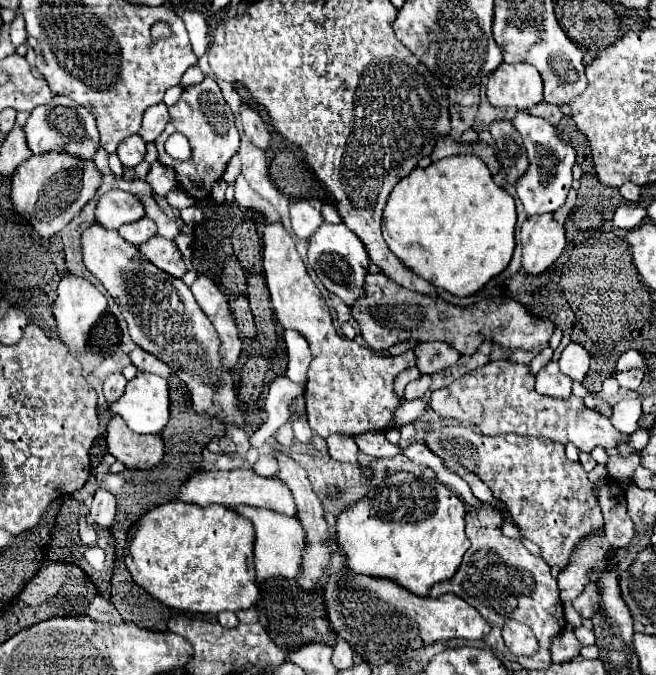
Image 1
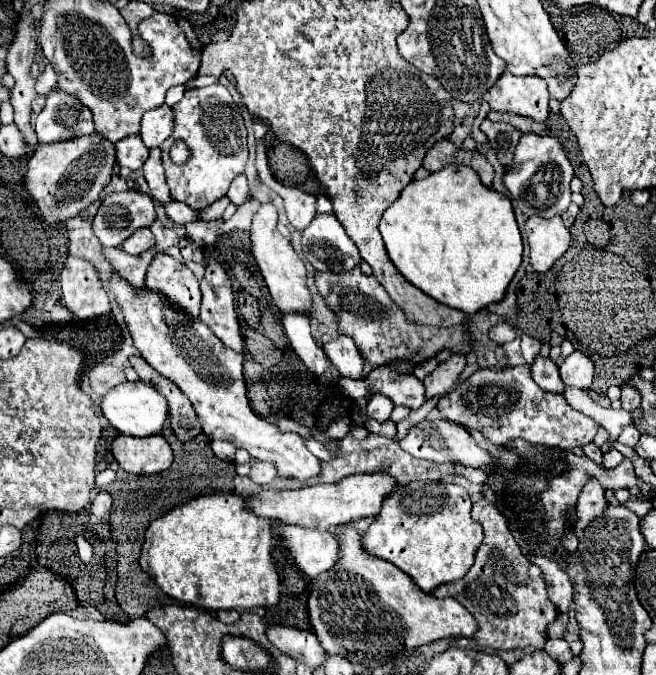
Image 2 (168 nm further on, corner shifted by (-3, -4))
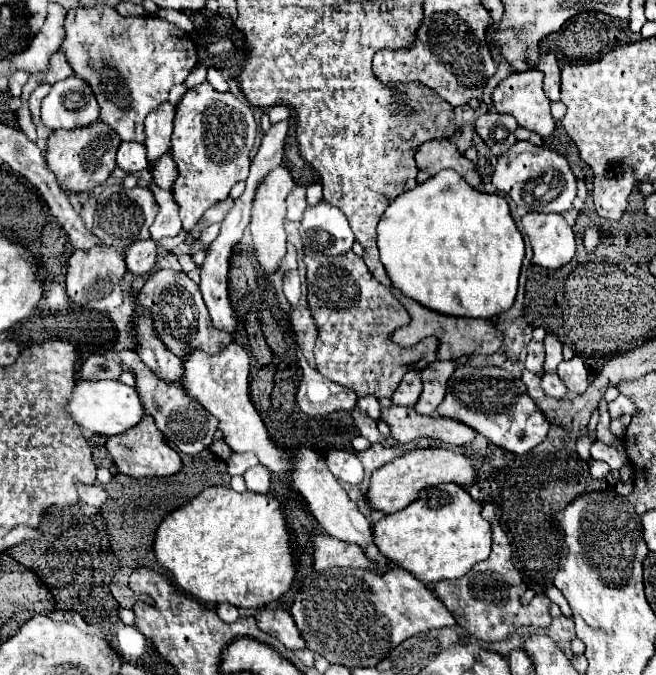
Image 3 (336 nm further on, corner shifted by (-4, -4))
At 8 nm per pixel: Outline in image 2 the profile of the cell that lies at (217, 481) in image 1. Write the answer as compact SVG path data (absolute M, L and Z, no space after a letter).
M385 471L349 475L341 479L337 485L311 485L293 491L275 491L263 489L259 495L247 499L249 509L257 515L263 515L273 521L281 521L287 525L311 527L319 531L331 531L341 523L353 523L363 517L377 517L381 513L383 499L391 495L395 489L395 479Z

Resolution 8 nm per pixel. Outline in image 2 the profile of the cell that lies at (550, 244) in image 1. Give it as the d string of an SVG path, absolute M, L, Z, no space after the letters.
M529 217L525 223L527 239L531 245L531 265L535 271L545 273L569 249L571 235L561 217Z

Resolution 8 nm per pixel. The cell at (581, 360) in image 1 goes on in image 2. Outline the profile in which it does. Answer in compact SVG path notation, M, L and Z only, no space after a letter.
M573 351L561 365L559 375L565 385L587 389L593 381L593 363L581 351Z

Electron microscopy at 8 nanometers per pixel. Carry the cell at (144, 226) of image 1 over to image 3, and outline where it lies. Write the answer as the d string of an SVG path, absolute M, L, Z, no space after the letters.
M152 239L136 241L124 251L124 259L130 273L134 275L150 273L156 265L156 243Z

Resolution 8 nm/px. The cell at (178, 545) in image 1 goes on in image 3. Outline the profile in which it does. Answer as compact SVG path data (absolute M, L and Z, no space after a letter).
M208 487L204 489L198 497L194 497L192 501L188 501L186 505L182 505L180 509L172 511L158 527L156 531L156 539L154 539L154 555L156 555L156 561L162 565L162 569L166 571L166 575L172 579L172 583L188 593L190 597L198 599L200 603L230 603L234 607L252 607L252 609L258 609L258 605L236 605L236 603L272 603L276 601L278 597L282 597L288 589L290 589L290 583L294 579L294 563L292 563L292 555L290 555L290 545L288 545L288 531L284 529L284 517L282 517L282 511L280 511L280 503L278 499L274 499L272 495L262 495L262 493L252 493L252 491L244 491L244 493L236 493L234 489L228 489L228 487Z

